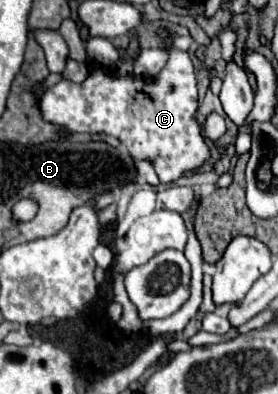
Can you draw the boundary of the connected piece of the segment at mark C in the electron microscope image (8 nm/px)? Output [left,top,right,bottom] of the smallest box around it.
[40,50,210,182]

